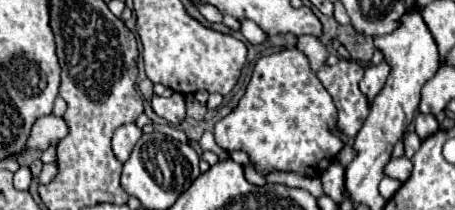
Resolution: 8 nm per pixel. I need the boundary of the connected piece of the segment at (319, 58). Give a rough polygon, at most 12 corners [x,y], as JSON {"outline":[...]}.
{"outline":[[312,35],[298,37],[312,51],[312,67],[338,109],[338,129],[354,137],[368,117],[358,63],[326,67],[328,51]]}

